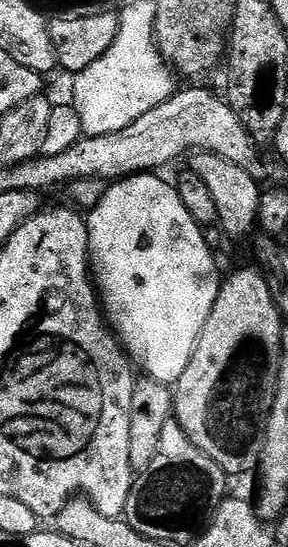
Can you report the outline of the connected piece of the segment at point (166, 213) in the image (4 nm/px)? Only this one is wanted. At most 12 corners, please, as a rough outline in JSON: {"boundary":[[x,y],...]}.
{"boundary":[[155,172],[87,214],[106,321],[147,376],[186,371],[217,254]]}

